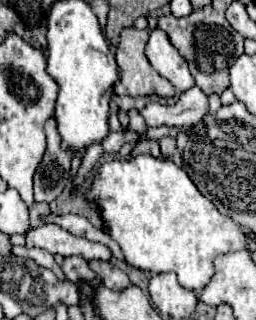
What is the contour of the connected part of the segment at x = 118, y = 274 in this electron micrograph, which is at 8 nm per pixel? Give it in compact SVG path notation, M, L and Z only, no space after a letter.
M91 260L89 268L97 274L97 278L111 290L123 290L129 286L129 278L123 270L115 268L111 262L101 262L101 260Z

